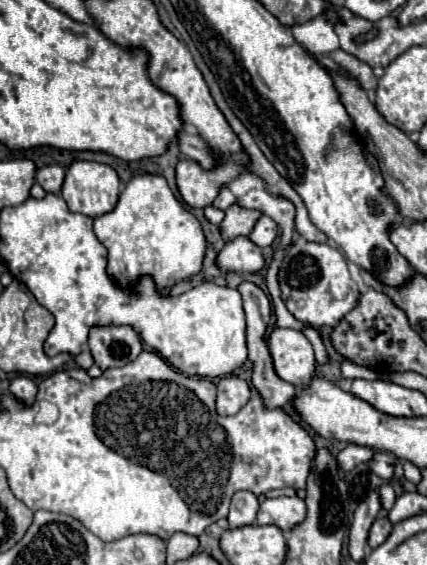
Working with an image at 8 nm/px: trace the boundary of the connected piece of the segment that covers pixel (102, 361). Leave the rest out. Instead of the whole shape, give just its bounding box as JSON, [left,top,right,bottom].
[88,327,142,371]

